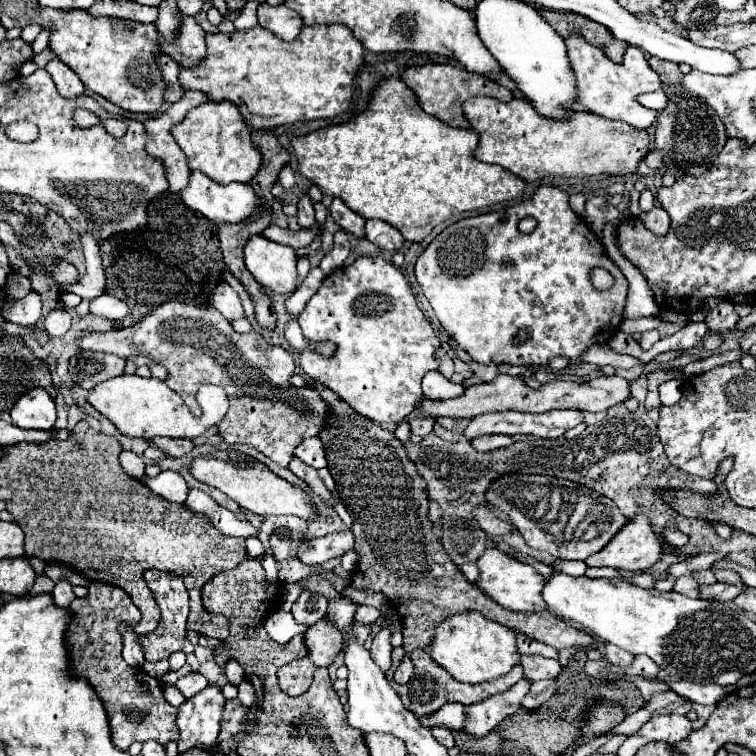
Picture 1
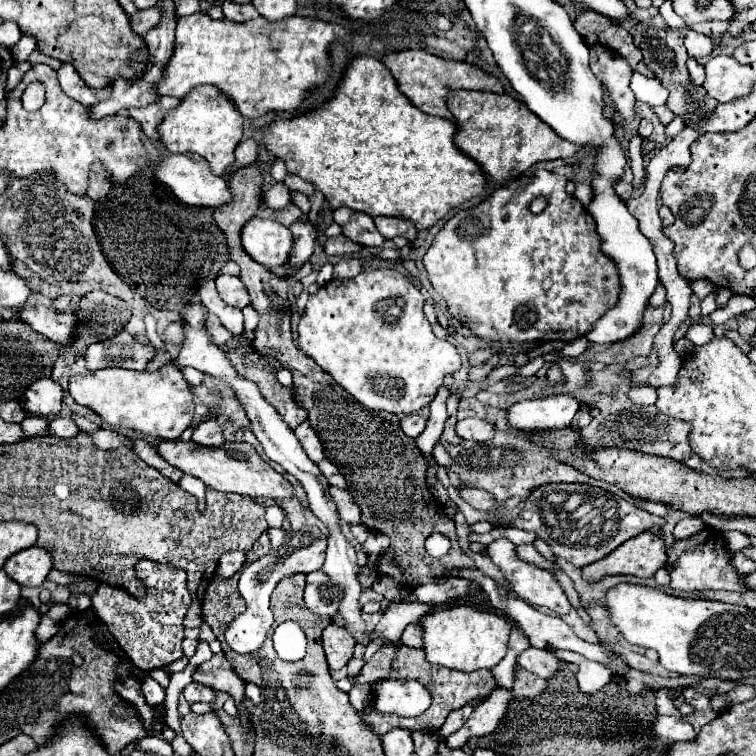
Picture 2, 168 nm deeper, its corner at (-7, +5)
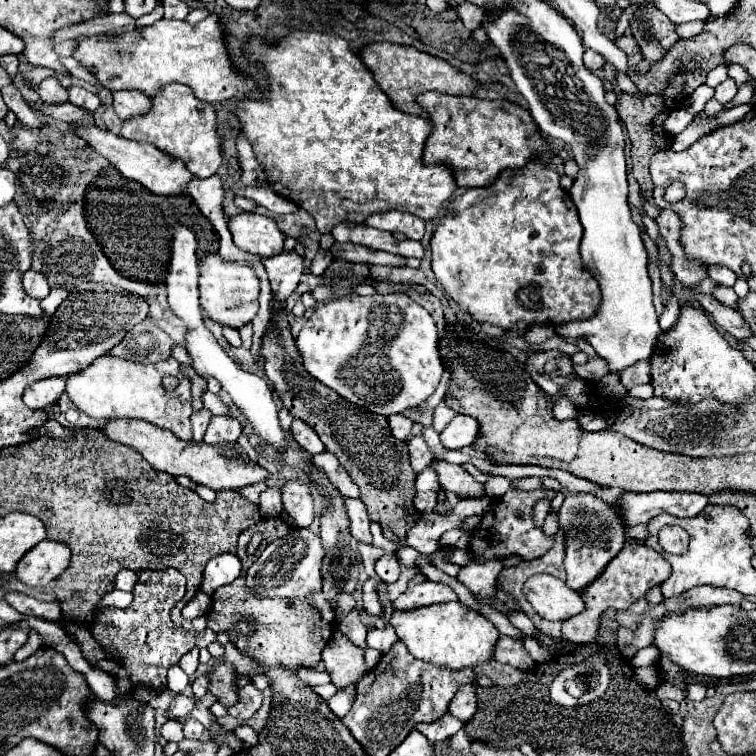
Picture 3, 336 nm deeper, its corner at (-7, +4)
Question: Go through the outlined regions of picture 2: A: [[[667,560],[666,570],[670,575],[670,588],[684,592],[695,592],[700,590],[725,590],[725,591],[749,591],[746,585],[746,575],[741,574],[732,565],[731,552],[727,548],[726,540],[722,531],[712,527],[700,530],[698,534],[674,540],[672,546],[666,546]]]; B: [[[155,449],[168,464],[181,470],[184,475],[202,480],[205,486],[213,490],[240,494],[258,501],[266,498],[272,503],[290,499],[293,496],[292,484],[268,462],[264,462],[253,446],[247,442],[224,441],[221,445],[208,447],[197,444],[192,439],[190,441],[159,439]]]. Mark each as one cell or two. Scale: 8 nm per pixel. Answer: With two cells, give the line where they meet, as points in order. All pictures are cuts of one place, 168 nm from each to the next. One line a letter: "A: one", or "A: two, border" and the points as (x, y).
A: one
B: one

